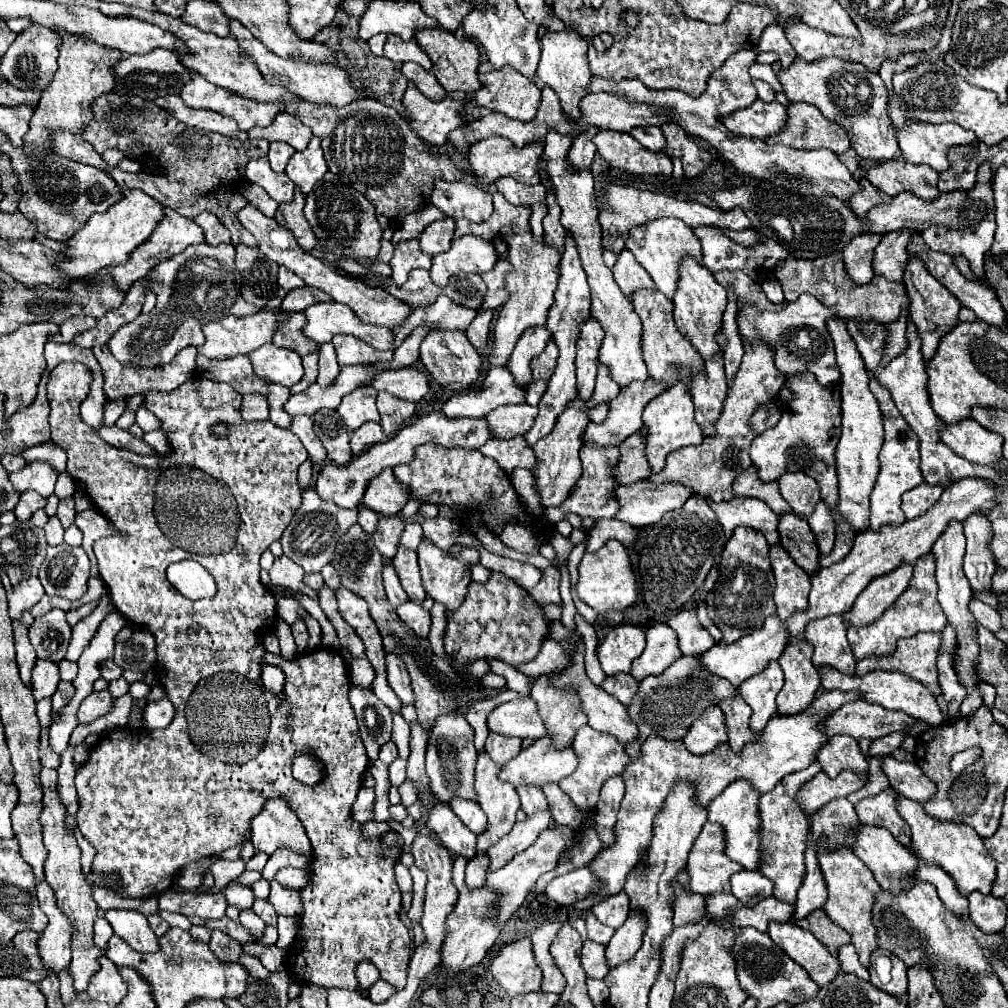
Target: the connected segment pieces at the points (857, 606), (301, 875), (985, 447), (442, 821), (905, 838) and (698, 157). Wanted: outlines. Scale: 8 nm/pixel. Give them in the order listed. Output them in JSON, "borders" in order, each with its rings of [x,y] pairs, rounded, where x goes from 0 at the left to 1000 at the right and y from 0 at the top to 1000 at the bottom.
{"borders":[[[[895,559],[887,566],[869,572],[849,594],[843,608],[837,608],[837,616],[845,620],[861,620],[871,614],[893,592],[905,574],[905,561]]],[[[282,860],[280,864],[274,866],[274,874],[282,880],[290,880],[290,882],[300,882],[308,876],[308,866],[300,864],[300,862],[290,862],[290,860]]],[[[966,416],[937,422],[933,426],[933,438],[952,453],[970,461],[986,461],[994,453],[994,434],[982,430]]],[[[433,797],[425,811],[425,820],[433,824],[438,836],[450,846],[468,852],[472,848],[472,828],[446,805],[442,797]]],[[[879,783],[869,791],[855,793],[847,803],[855,816],[881,822],[897,838],[897,836],[903,836],[903,820],[899,820],[897,813],[891,809],[887,801],[887,791],[889,791],[889,785]]],[[[660,122],[656,125],[663,144],[661,144],[661,154],[665,156],[675,156],[679,164],[679,174],[681,176],[690,176],[694,174],[702,164],[704,164],[704,152],[694,148],[677,128],[670,122]]]]}

